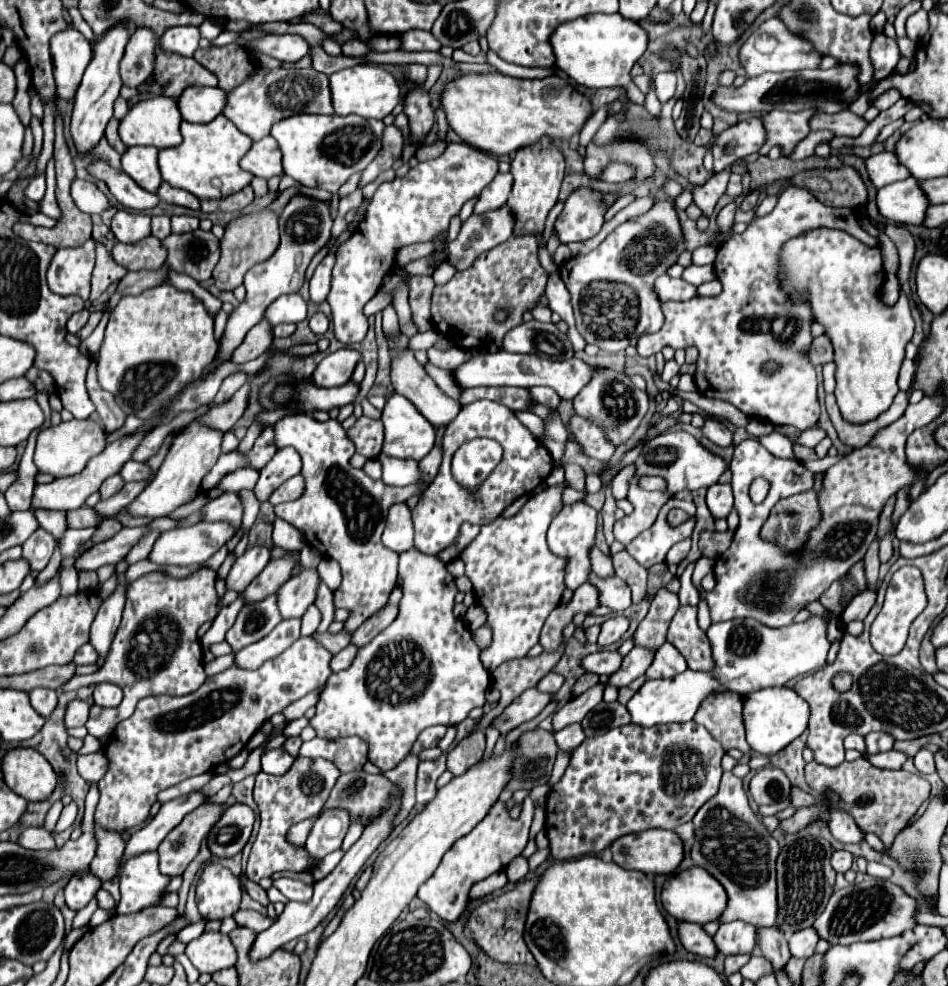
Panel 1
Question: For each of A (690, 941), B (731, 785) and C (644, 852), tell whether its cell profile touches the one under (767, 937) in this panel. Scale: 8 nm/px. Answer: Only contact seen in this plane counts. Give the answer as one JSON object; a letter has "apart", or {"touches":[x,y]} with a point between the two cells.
{"A":"apart","B":{"touches":[766,926]},"C":"apart"}

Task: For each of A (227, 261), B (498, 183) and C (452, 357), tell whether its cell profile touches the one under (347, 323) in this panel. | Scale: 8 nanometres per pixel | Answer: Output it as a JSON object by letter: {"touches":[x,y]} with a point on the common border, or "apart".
{"A":"apart","B":{"touches":[488,184]},"C":"apart"}

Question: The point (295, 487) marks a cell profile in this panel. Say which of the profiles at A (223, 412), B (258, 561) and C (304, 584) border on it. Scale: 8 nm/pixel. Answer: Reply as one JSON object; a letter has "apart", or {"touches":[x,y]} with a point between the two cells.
{"A":"apart","B":"apart","C":"apart"}

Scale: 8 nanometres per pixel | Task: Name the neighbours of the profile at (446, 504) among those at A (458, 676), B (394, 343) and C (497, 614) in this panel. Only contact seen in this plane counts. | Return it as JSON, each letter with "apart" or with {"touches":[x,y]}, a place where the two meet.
{"A":{"touches":[424,552]},"B":{"touches":[455,416]},"C":{"touches":[492,520]}}

